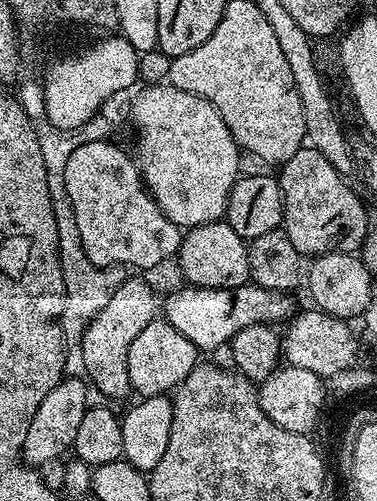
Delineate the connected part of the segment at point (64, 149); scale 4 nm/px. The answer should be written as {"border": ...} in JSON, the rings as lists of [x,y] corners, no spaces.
{"border":[[[23,81],[16,91],[17,99],[23,105],[23,111],[31,118],[35,136],[38,137],[39,148],[42,149],[42,159],[48,170],[48,184],[50,185],[50,201],[54,205],[54,222],[58,225],[58,253],[62,265],[62,277],[66,285],[66,309],[62,313],[62,329],[64,330],[64,369],[69,376],[84,375],[82,361],[82,339],[90,321],[98,317],[102,309],[114,297],[114,289],[122,285],[126,278],[123,266],[99,267],[86,257],[86,249],[82,249],[82,237],[78,237],[78,221],[74,221],[74,205],[70,205],[70,197],[66,193],[65,171],[66,164],[77,145],[77,140],[67,131],[62,131],[49,121],[46,115],[44,90],[41,82]]]}

